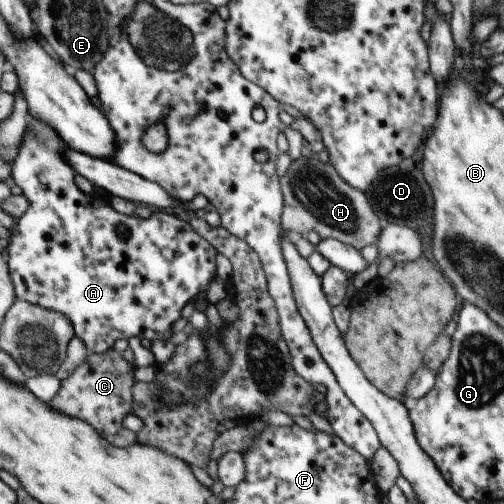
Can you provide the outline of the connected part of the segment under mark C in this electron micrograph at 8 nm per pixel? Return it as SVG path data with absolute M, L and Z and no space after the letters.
M108 349L105 353L88 353L85 362L79 364L74 372L60 382L56 396L51 400L55 410L91 422L99 434L112 436L121 428L121 420L125 420L131 410L131 390L133 388L133 364L125 362L117 352Z

